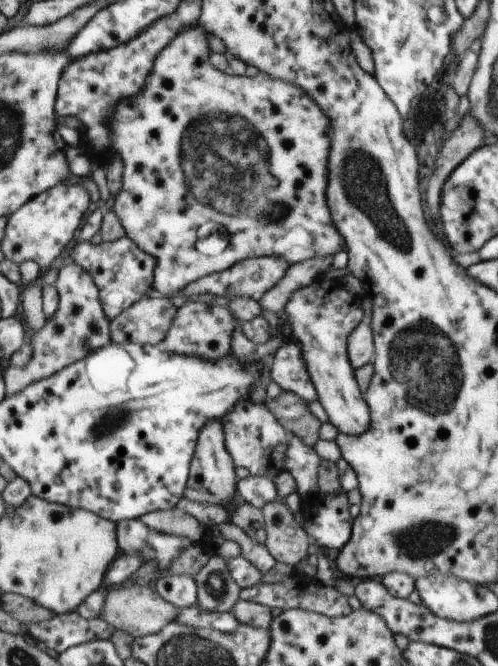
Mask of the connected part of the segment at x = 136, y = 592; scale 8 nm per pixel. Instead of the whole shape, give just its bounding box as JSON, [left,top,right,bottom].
[102,582,181,638]

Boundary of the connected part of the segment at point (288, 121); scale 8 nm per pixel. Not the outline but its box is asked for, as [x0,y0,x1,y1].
[114,26,344,298]

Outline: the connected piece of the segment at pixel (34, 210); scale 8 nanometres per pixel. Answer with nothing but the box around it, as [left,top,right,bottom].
[1,184,92,268]

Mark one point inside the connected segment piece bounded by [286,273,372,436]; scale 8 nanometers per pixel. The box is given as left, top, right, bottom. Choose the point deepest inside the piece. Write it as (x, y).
(324, 315)

